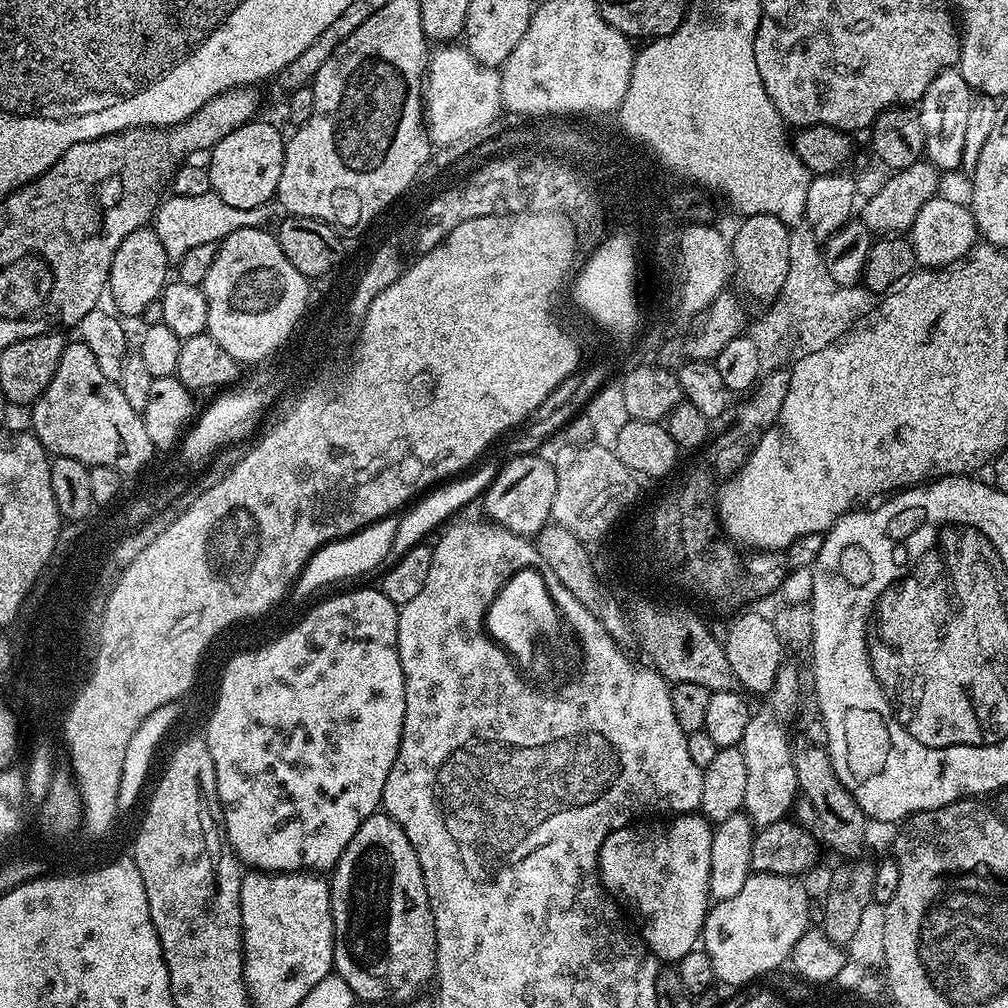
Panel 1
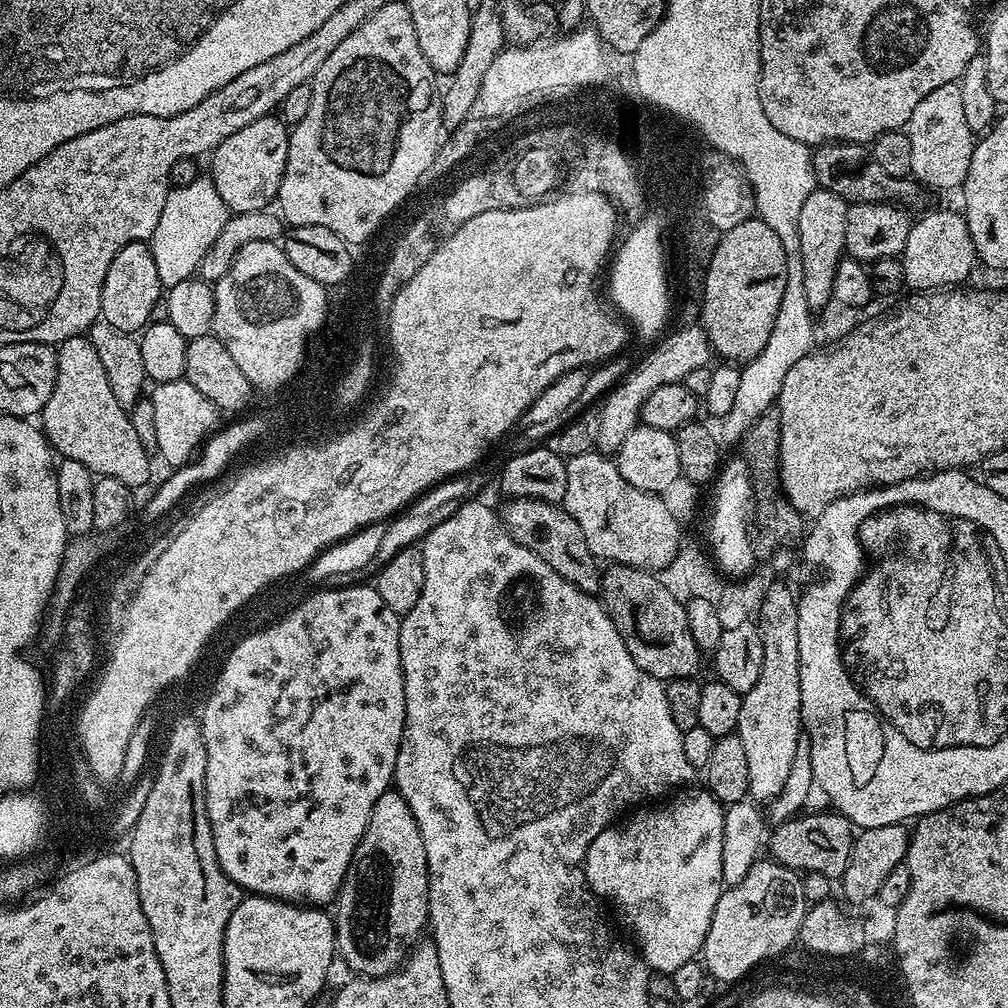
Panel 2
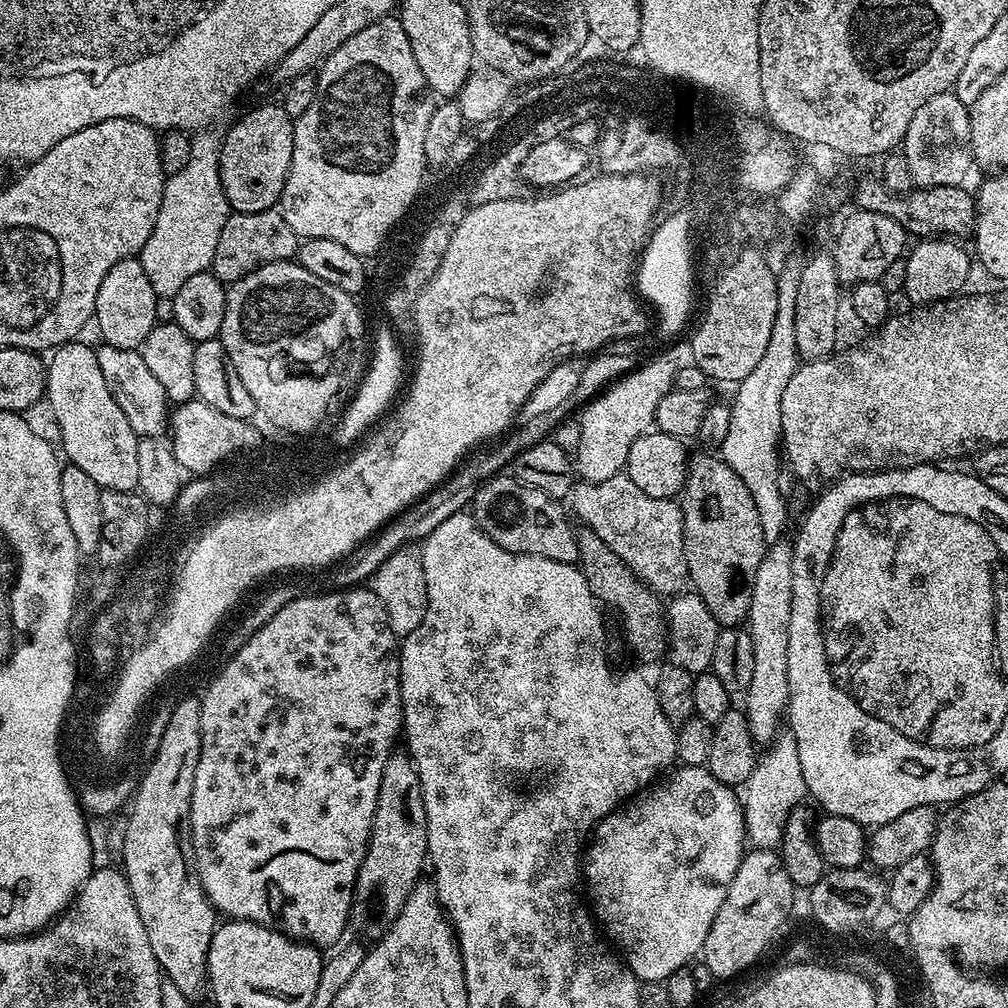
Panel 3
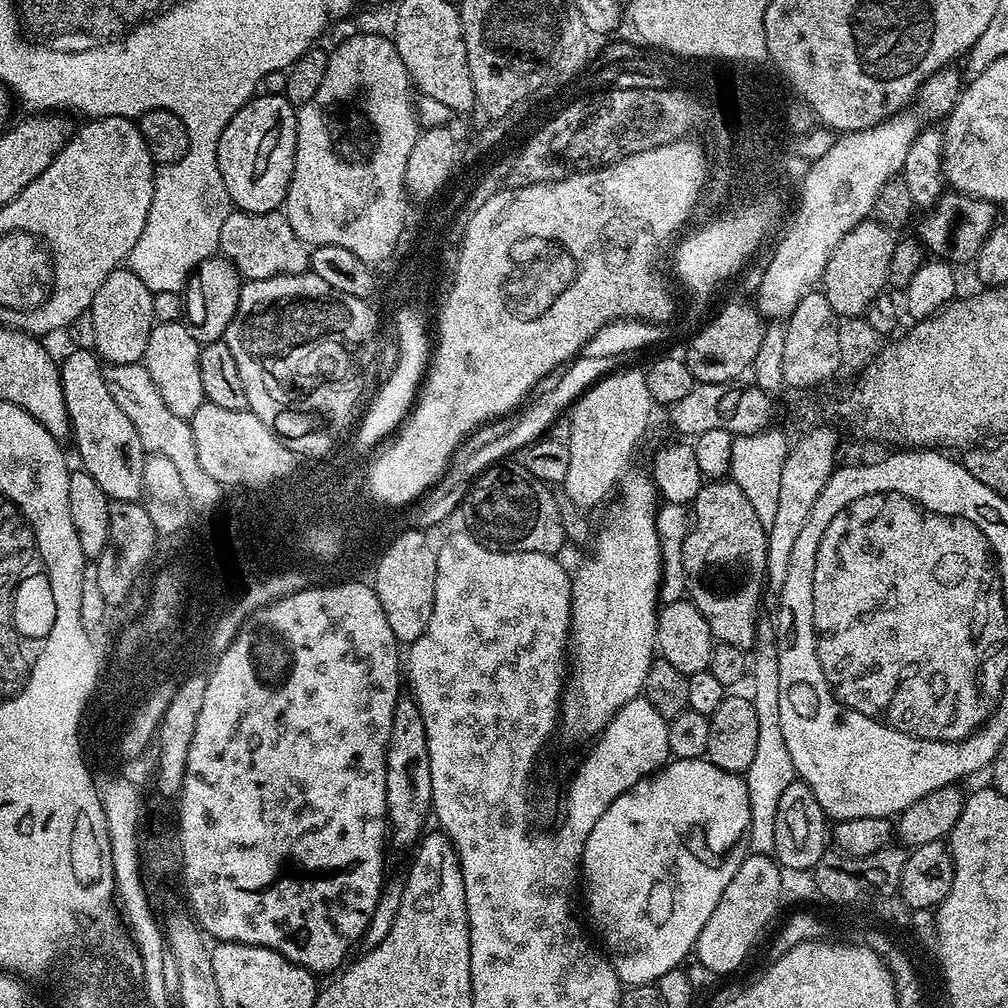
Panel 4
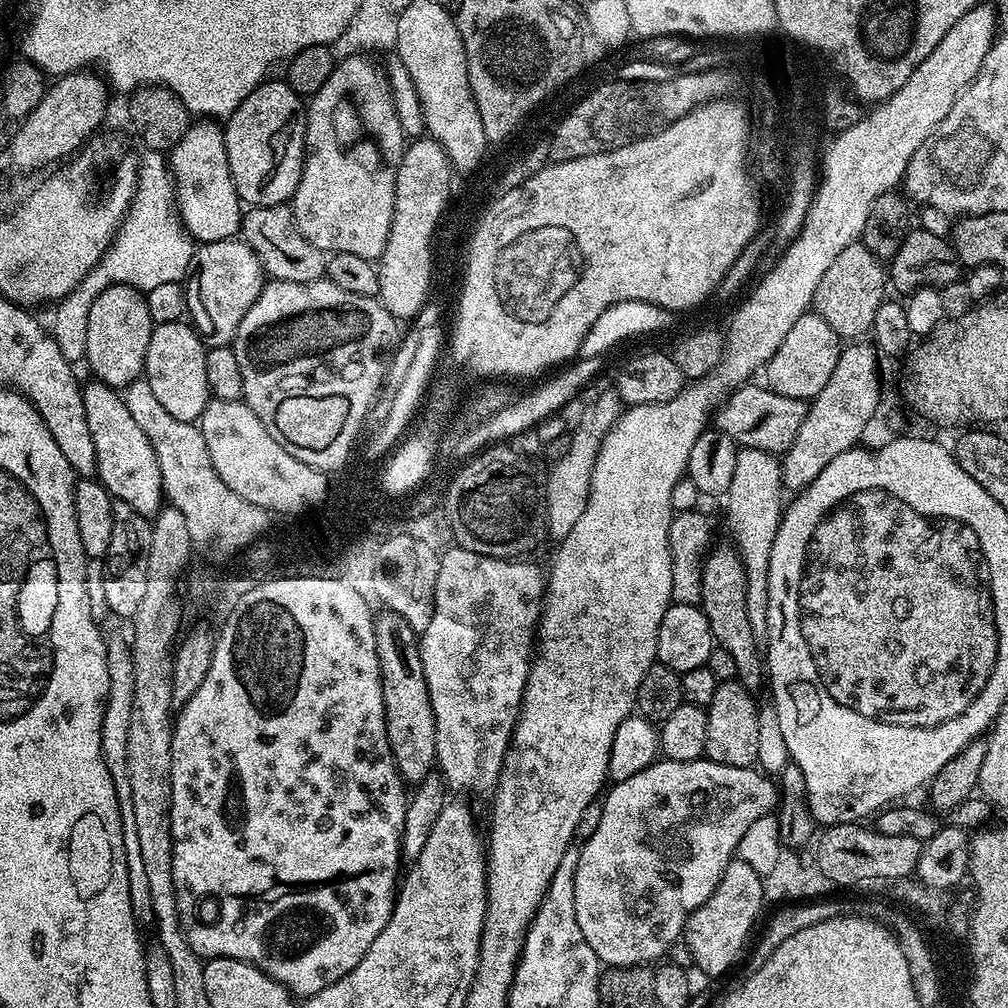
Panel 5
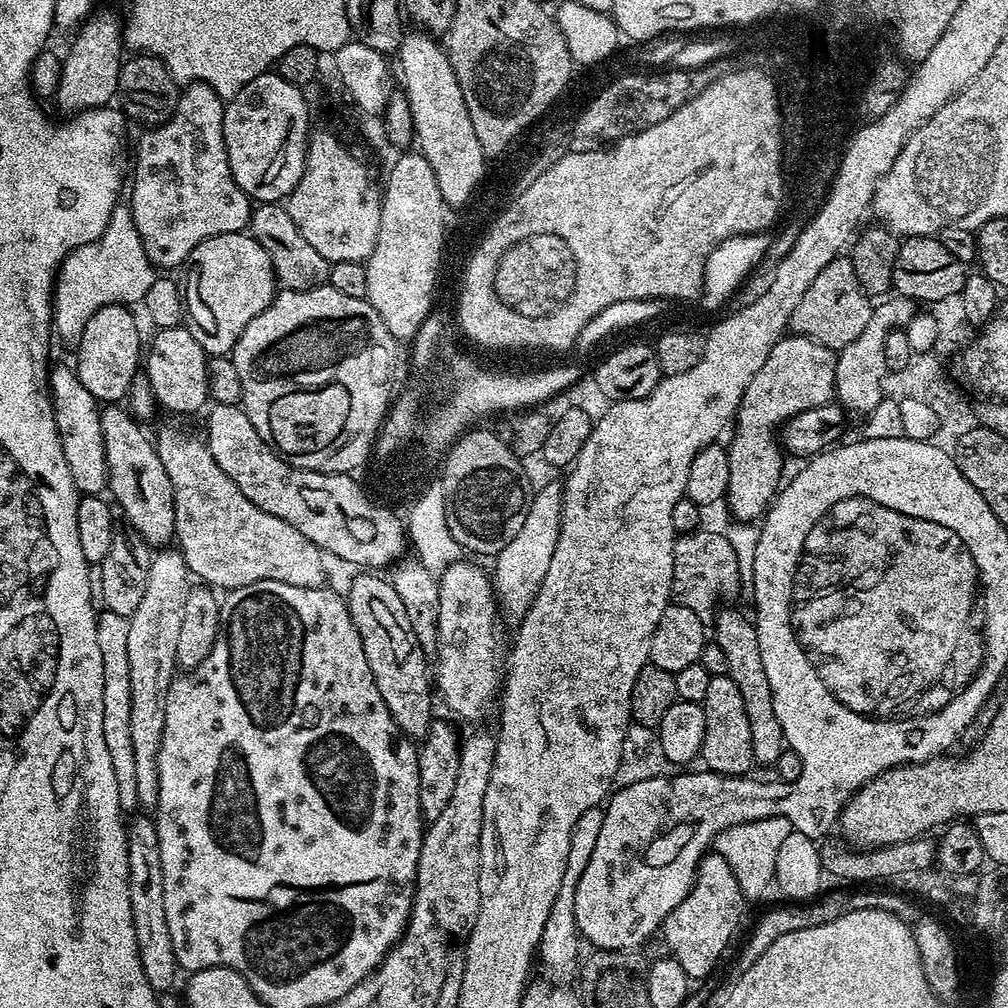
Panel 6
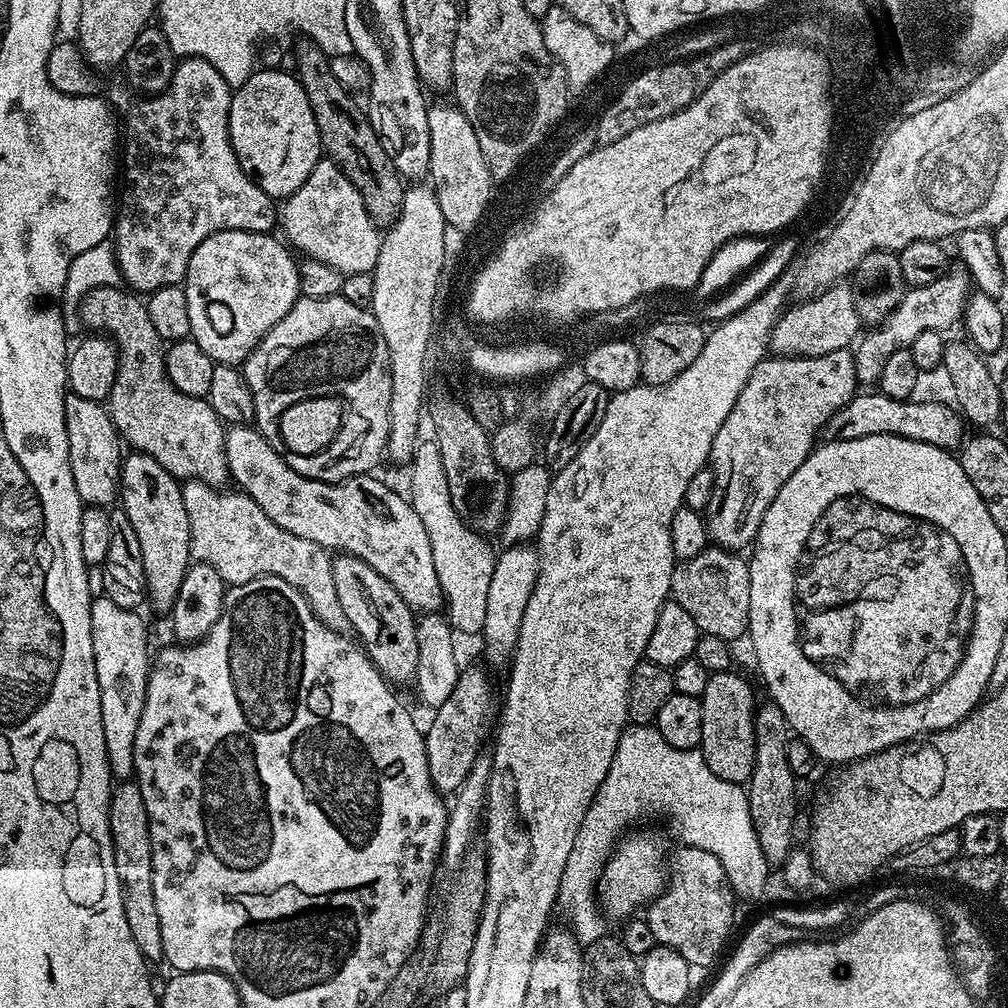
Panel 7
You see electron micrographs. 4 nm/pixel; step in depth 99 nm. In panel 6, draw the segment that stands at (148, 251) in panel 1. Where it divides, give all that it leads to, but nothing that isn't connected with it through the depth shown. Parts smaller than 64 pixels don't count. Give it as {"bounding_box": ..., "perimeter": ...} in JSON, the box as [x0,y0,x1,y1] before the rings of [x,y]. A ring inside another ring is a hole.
{"bounding_box":[74,304,142,405],"perimeter":[[[123,304],[102,306],[86,323],[80,343],[74,348],[74,367],[82,386],[86,386],[86,390],[105,405],[123,401],[142,368],[140,328],[132,312],[131,307]]]}

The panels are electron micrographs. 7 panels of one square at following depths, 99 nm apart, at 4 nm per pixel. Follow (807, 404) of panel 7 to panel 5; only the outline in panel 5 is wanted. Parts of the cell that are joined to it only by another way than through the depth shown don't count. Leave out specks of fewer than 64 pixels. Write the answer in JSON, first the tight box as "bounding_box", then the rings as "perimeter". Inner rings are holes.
{"bounding_box":[767,310,842,401],"perimeter":[[[815,310],[804,312],[802,318],[798,318],[798,322],[794,322],[792,329],[787,332],[786,338],[782,338],[782,346],[778,346],[768,360],[767,387],[786,398],[811,401],[829,381],[841,349],[842,338],[830,324]]]}

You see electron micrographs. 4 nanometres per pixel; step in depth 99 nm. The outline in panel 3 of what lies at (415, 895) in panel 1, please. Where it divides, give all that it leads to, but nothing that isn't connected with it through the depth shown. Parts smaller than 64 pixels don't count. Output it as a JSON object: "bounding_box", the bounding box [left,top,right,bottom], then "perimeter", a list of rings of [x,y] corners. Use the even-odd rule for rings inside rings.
{"bounding_box":[351,750,427,938],"perimeter":[[[396,750],[382,770],[372,833],[352,898],[351,927],[356,927],[362,935],[371,938],[383,936],[406,906],[406,900],[417,884],[421,883],[420,871],[426,868],[427,860],[426,806],[418,770],[413,766],[407,751]]]}

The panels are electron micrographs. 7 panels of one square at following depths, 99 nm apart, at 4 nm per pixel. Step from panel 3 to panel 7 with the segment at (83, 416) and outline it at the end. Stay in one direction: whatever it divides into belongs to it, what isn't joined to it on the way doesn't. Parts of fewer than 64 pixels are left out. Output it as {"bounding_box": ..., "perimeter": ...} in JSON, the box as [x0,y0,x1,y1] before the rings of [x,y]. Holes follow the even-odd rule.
{"bounding_box":[120,451,192,614],"perimeter":[[[129,451],[120,465],[120,494],[126,518],[130,518],[130,526],[134,526],[134,534],[138,534],[138,543],[142,546],[142,566],[144,567],[144,586],[146,600],[164,614],[171,613],[174,602],[178,598],[178,590],[182,587],[182,578],[186,578],[186,570],[192,560],[190,550],[190,518],[186,514],[186,502],[182,502],[182,484],[176,477],[166,471],[152,456],[145,452]]]}

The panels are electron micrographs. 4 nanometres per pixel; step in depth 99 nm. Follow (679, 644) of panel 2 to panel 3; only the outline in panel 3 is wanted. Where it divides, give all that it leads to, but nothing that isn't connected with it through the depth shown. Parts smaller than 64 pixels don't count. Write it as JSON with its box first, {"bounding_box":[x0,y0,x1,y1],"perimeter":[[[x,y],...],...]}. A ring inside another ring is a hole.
{"bounding_box":[575,526,669,660],"perimeter":[[[580,526],[575,533],[580,555],[578,567],[597,601],[605,609],[613,608],[616,611],[620,628],[624,631],[624,640],[632,647],[633,654],[640,660],[656,660],[660,655],[665,655],[669,651],[668,621],[665,620],[666,608],[661,597],[644,585],[628,569],[626,562],[622,562],[622,558],[618,558],[618,554],[614,554],[614,550],[610,550],[610,546],[606,546],[606,542],[594,534],[594,530]]]}

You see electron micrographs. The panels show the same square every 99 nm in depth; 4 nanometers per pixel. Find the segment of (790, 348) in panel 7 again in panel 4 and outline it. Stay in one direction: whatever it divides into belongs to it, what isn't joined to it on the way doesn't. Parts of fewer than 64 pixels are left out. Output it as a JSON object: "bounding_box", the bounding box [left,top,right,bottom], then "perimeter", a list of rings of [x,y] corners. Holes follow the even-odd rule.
{"bounding_box":[822,218,897,317],"perimeter":[[[869,218],[863,220],[858,226],[854,226],[854,230],[850,230],[850,234],[846,234],[846,238],[842,238],[842,242],[838,242],[838,246],[834,248],[834,254],[830,254],[830,262],[826,262],[822,281],[824,297],[836,311],[837,317],[863,317],[867,313],[868,307],[876,301],[877,296],[885,291],[890,270],[890,258],[894,255],[896,241],[897,237],[894,235],[893,229],[888,228],[885,224],[880,224],[874,218]]]}

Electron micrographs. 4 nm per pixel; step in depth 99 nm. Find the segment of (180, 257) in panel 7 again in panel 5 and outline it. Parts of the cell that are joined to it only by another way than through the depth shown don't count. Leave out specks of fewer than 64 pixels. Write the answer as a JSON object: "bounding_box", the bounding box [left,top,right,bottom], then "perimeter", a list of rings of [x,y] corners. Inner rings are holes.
{"bounding_box":[166,122,242,244],"perimeter":[[[216,122],[189,123],[186,134],[166,156],[168,171],[175,184],[175,204],[180,220],[193,241],[209,244],[219,240],[233,239],[242,228],[242,201],[230,174],[230,162],[226,158],[224,130]]]}

